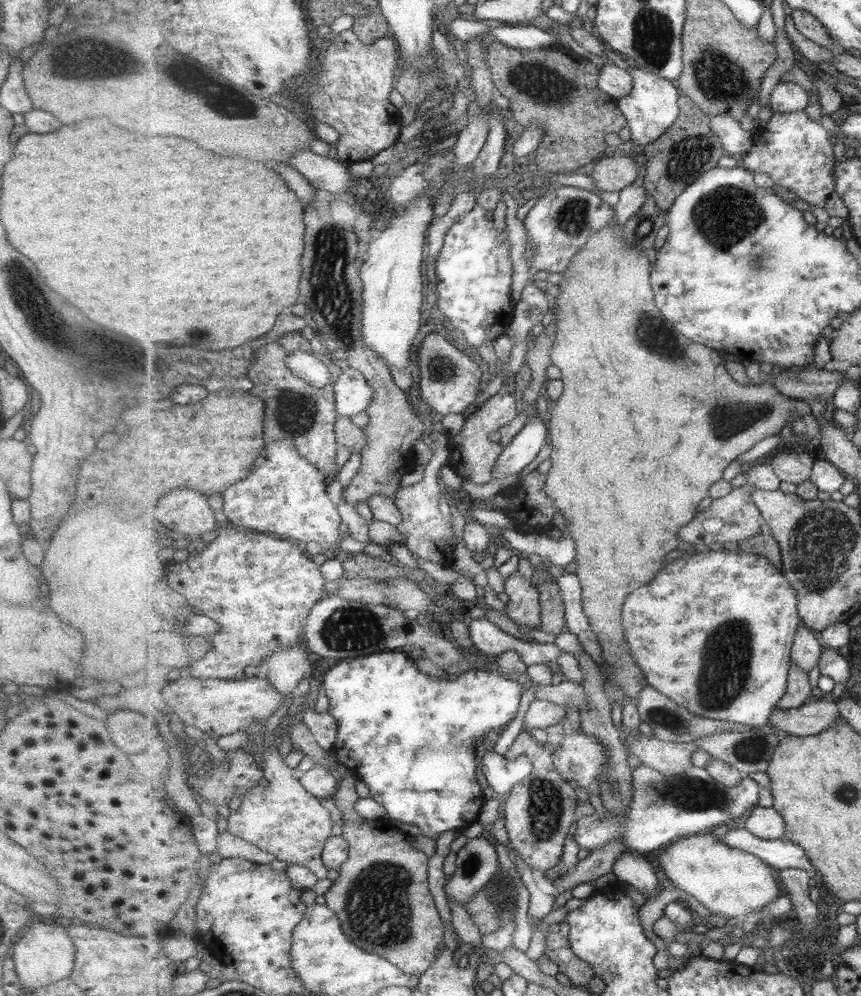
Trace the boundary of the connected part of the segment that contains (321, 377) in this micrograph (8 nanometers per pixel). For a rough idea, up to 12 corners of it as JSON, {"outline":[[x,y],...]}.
{"outline":[[303,348],[288,356],[297,376],[317,388],[327,386],[330,368]]}

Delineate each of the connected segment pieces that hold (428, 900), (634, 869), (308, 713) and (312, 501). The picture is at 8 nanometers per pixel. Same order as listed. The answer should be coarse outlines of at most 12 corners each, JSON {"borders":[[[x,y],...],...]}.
{"borders":[[[334,803],[350,857],[325,893],[350,939],[420,977],[445,942],[429,858]],[[623,851],[612,872],[654,897],[659,876],[638,852]],[[315,704],[303,710],[305,725],[317,744],[331,751],[339,725],[329,712],[319,714]],[[294,440],[222,492],[238,528],[336,556],[343,520]]]}

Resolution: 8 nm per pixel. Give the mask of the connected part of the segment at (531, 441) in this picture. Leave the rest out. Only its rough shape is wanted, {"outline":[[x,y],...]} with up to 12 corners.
{"outline":[[534,413],[492,468],[507,478],[529,466],[547,443],[548,424]]}

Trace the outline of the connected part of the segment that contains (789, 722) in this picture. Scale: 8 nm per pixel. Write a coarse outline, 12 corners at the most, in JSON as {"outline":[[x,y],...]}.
{"outline":[[825,696],[801,708],[774,710],[767,727],[815,736],[841,716]]}

